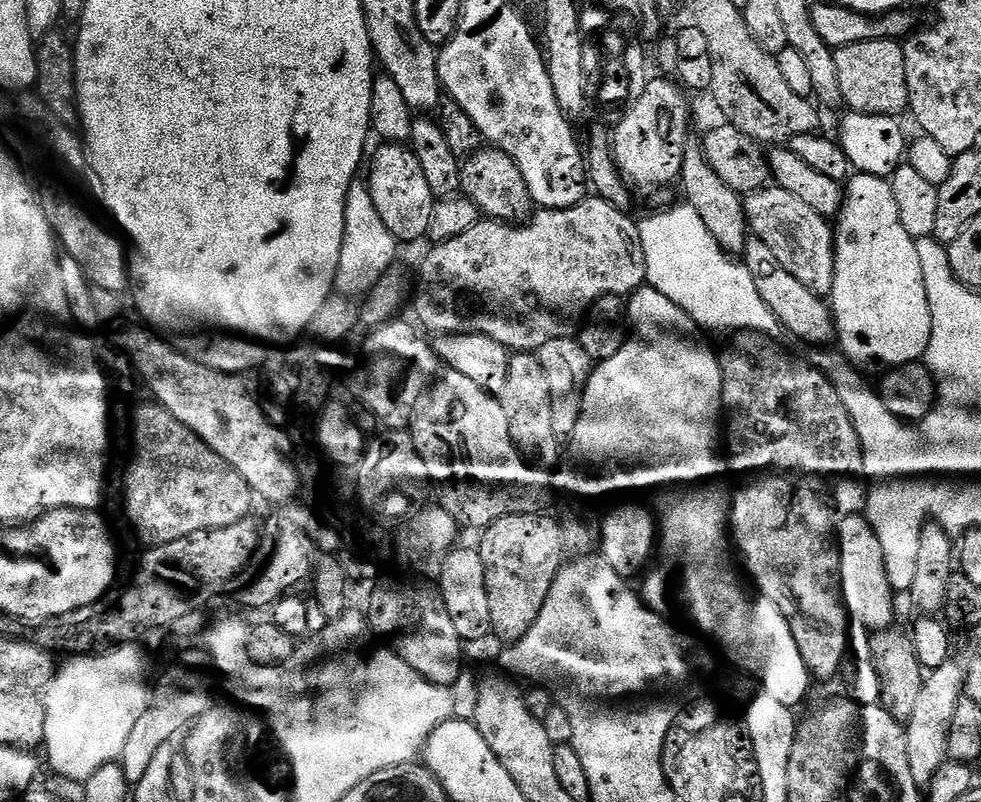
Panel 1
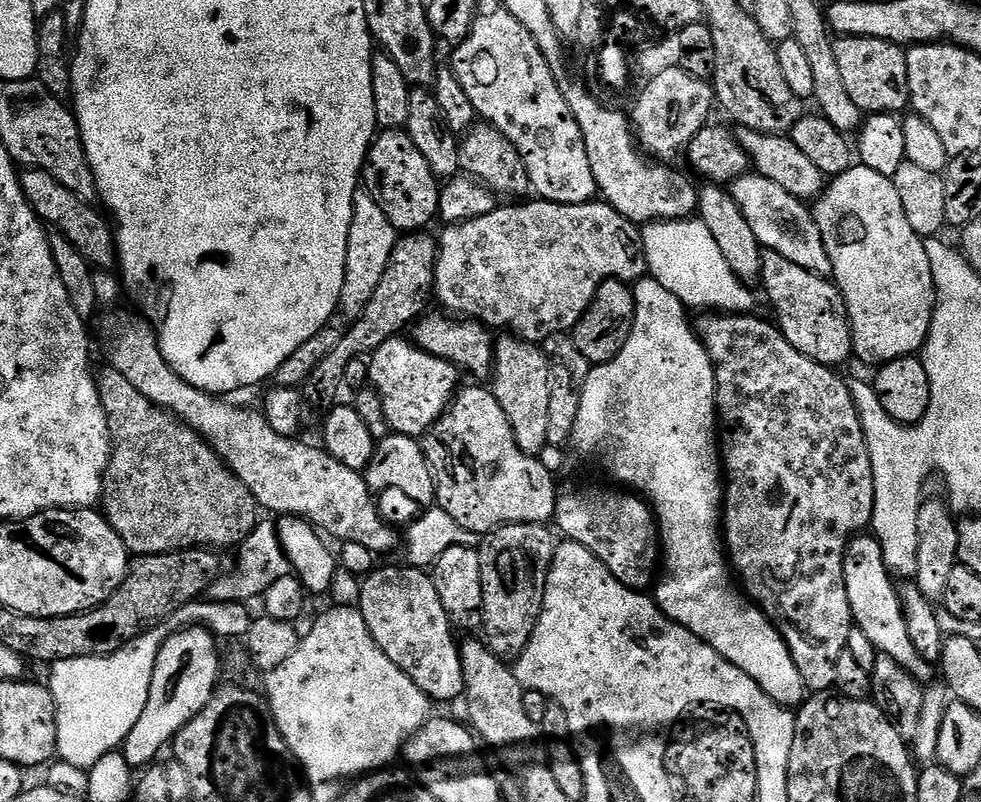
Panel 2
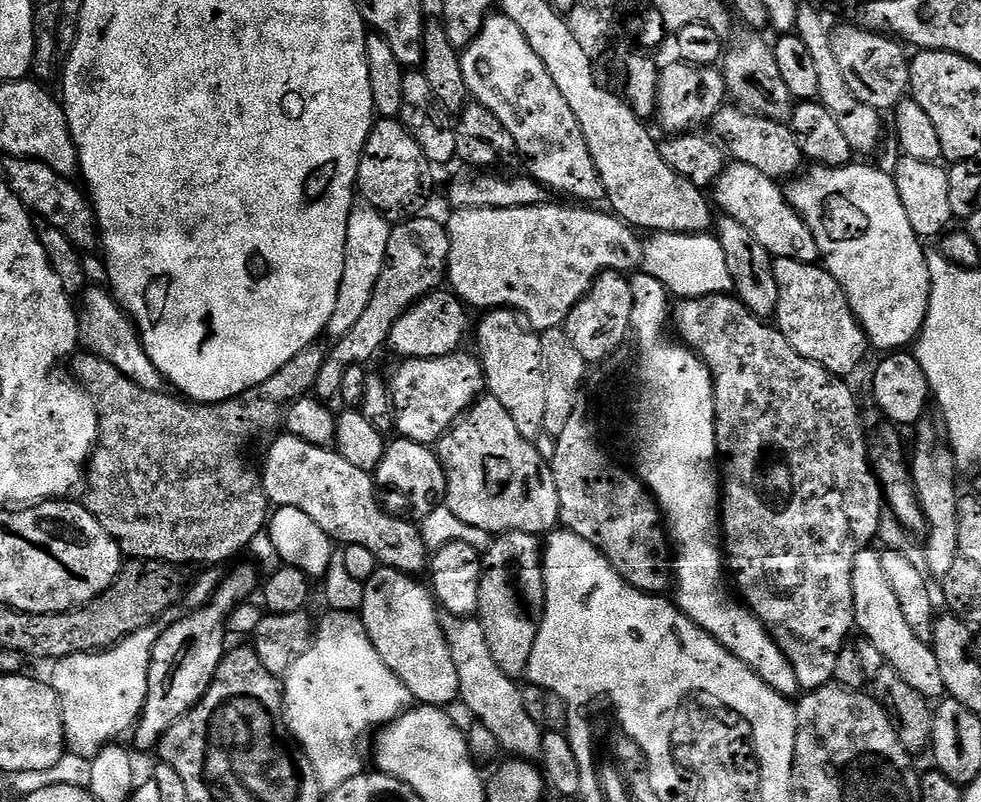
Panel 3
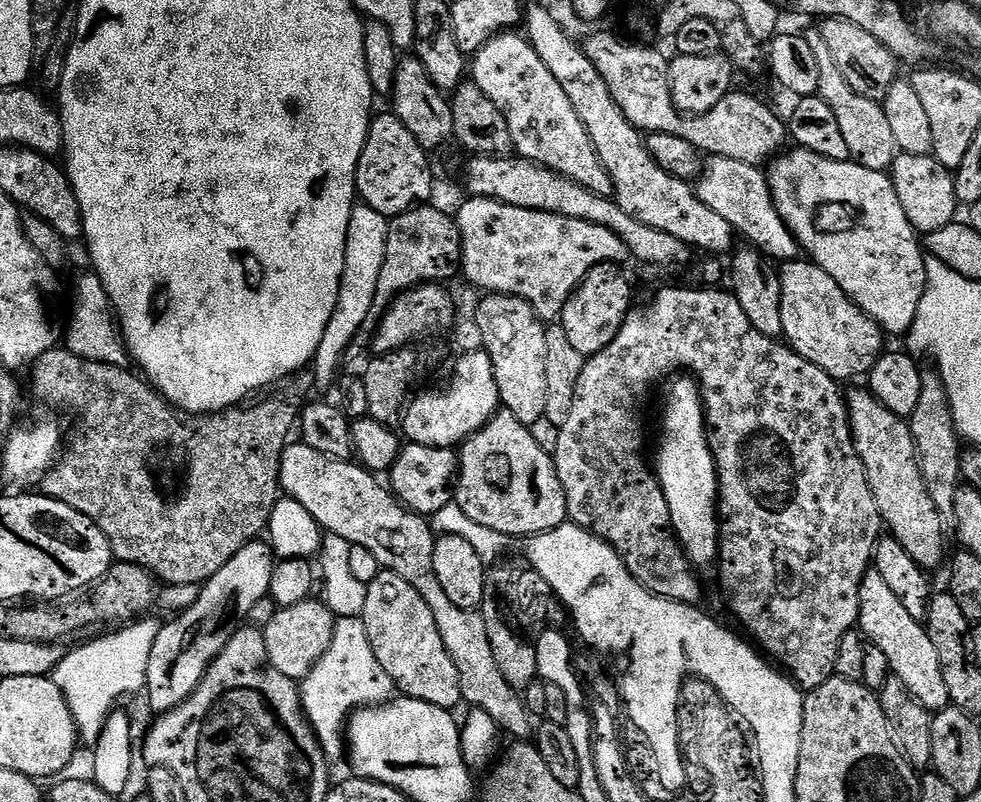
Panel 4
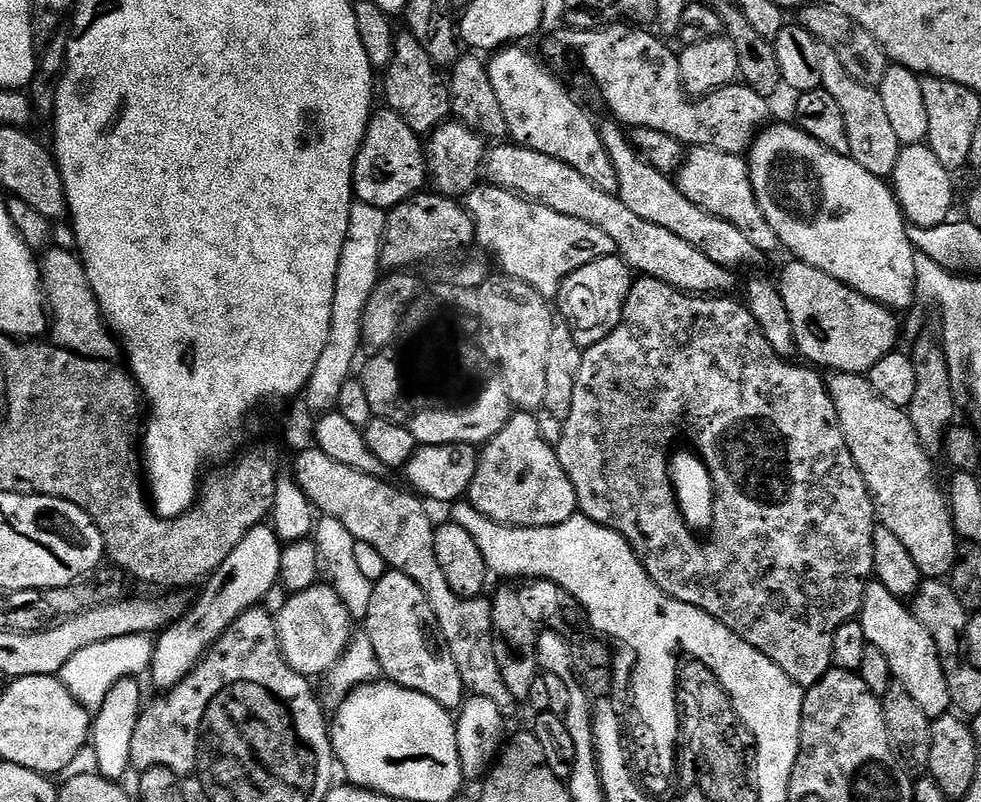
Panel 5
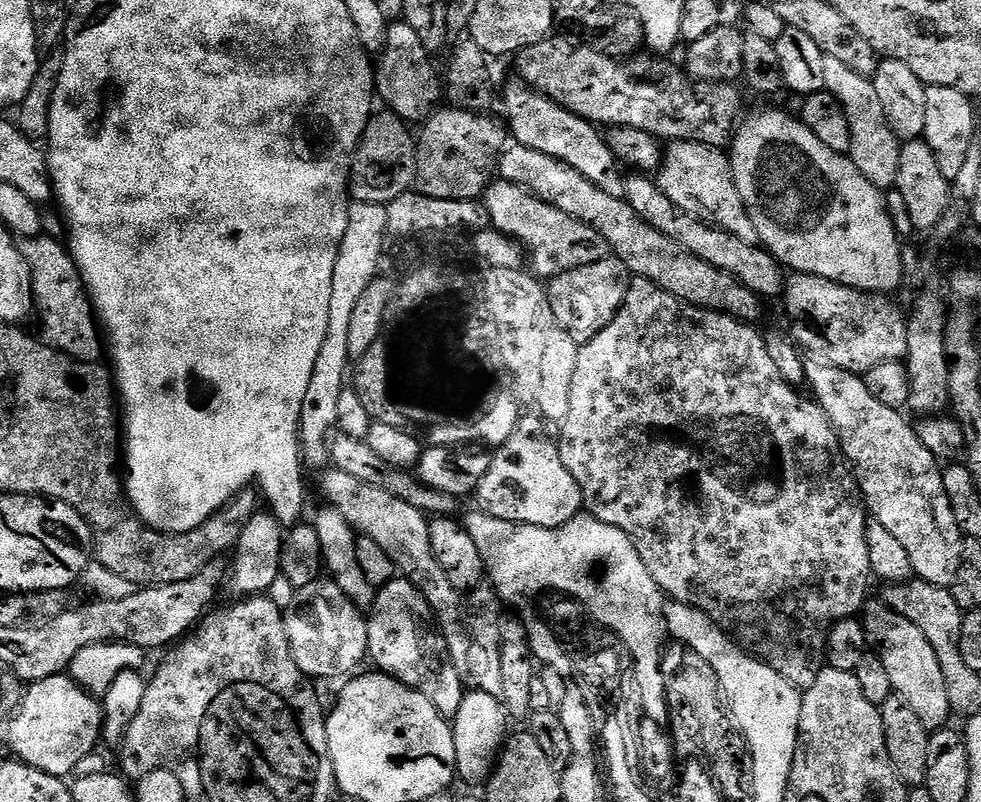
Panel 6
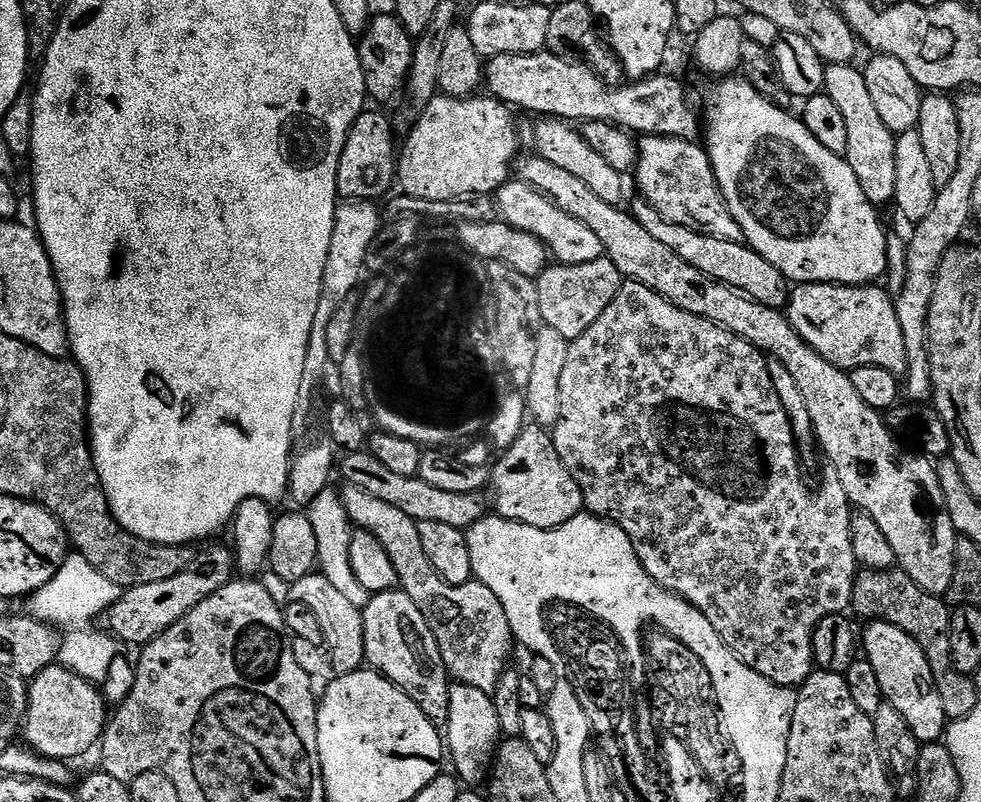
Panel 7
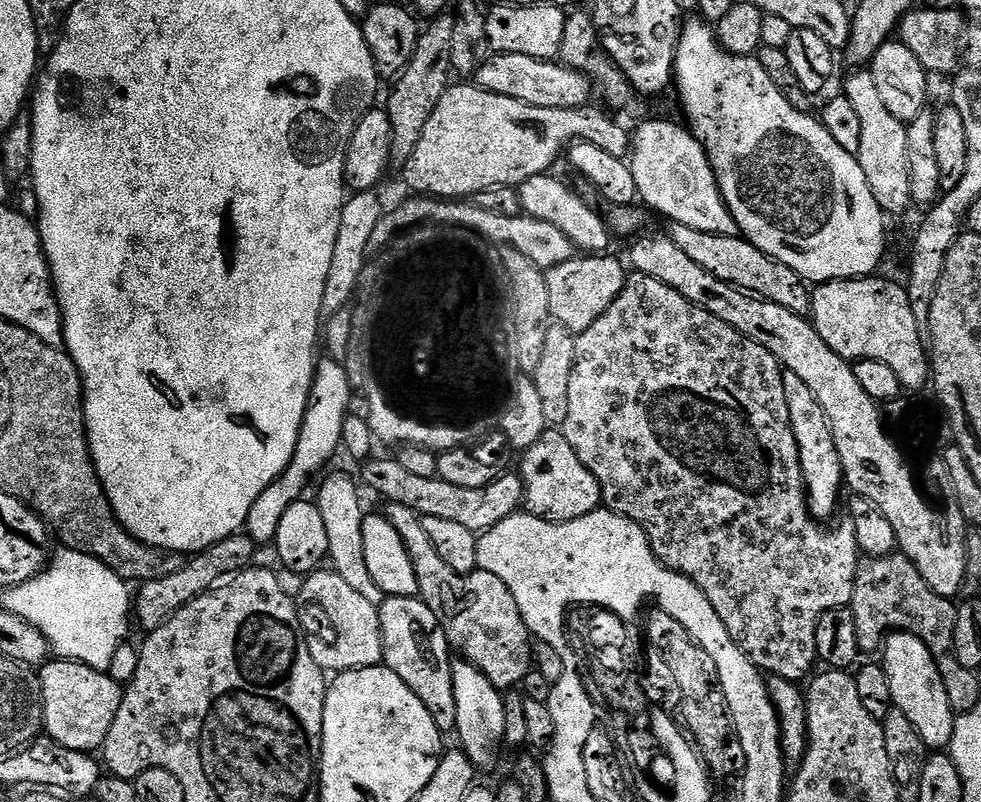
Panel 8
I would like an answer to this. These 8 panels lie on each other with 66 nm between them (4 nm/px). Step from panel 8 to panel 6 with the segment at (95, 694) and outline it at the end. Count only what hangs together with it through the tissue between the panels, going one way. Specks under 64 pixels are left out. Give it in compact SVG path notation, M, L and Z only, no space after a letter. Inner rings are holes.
M61 674L27 685L18 707L7 717L4 740L12 751L9 753L20 763L64 778L79 760L95 750L96 743L101 743L103 722L101 701L71 675Z

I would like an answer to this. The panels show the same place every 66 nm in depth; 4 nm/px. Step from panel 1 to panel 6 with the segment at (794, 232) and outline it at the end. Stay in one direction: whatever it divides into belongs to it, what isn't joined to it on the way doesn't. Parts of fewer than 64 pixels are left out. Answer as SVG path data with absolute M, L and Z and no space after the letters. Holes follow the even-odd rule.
M677 140L669 143L664 153L664 161L660 164L658 183L666 198L670 198L670 202L674 202L676 209L683 215L695 216L705 224L728 232L731 236L737 236L747 244L760 244L758 230L754 230L754 222L736 189L729 157L721 149L700 144L697 140Z

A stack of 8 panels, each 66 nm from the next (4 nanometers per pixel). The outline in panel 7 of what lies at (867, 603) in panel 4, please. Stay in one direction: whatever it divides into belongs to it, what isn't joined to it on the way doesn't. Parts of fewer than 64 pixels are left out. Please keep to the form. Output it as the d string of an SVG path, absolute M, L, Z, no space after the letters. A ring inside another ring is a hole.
M876 618L869 624L872 625L869 628L867 625L862 632L862 648L871 657L872 665L880 678L880 687L887 703L892 704L900 711L901 715L904 716L907 727L911 729L911 732L919 741L924 744L937 743L945 735L950 721L948 710L940 693L938 674L932 669L932 657L927 647L916 636L893 620Z

